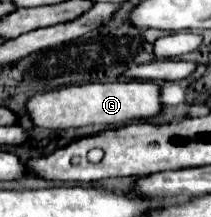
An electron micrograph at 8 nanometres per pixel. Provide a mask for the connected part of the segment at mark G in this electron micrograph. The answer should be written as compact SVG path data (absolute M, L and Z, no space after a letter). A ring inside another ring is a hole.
M117 81L117 83L85 83L37 93L27 101L27 109L35 125L47 129L71 129L85 125L123 127L127 121L149 121L163 111L161 89L153 81Z

